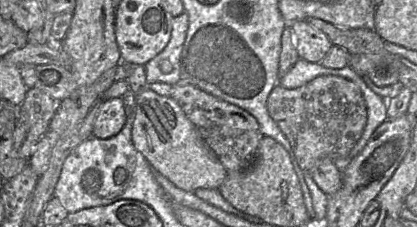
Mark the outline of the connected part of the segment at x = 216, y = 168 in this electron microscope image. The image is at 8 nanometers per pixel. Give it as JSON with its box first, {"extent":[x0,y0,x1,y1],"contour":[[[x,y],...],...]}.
{"extent":[132,88,228,192],"contour":[[[149,88],[138,92],[135,102],[132,143],[149,164],[184,191],[194,192],[200,188],[218,189],[228,173],[204,143],[179,104]]]}

